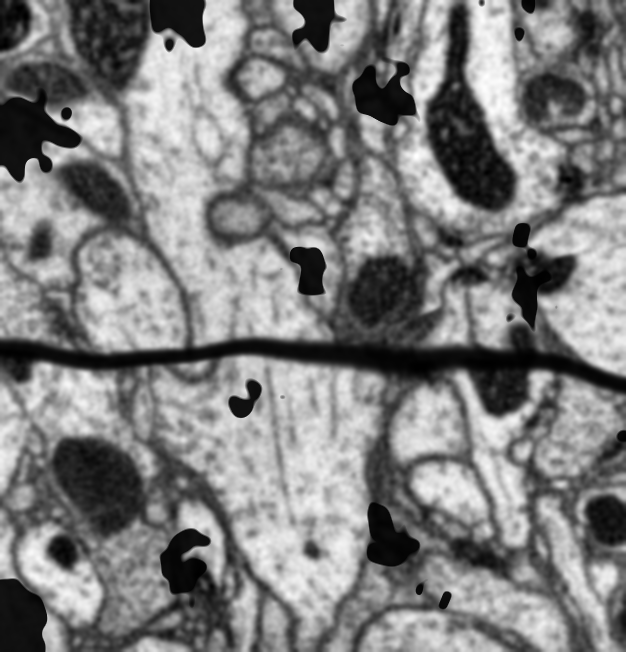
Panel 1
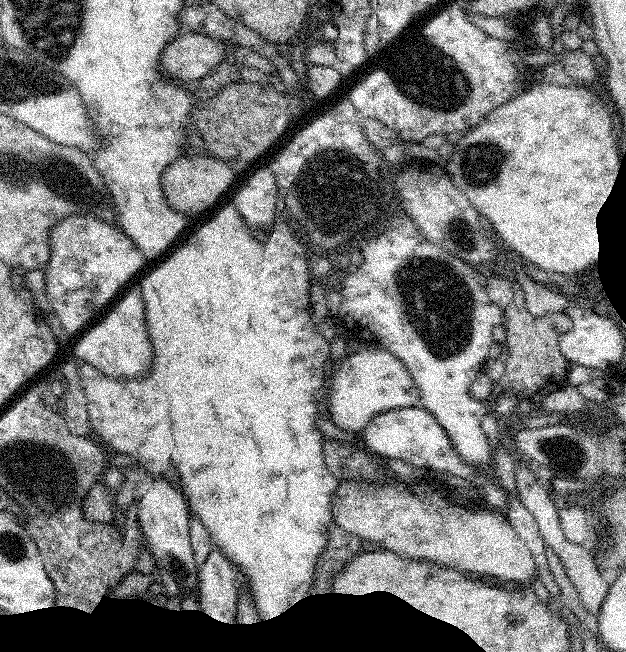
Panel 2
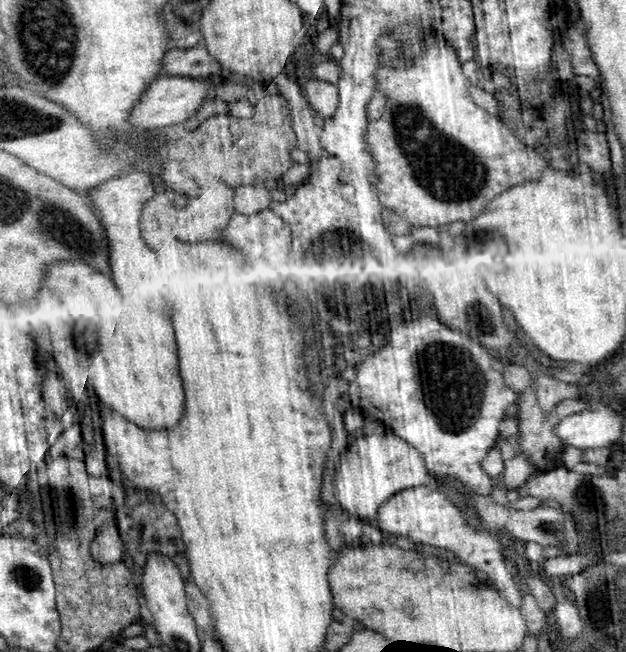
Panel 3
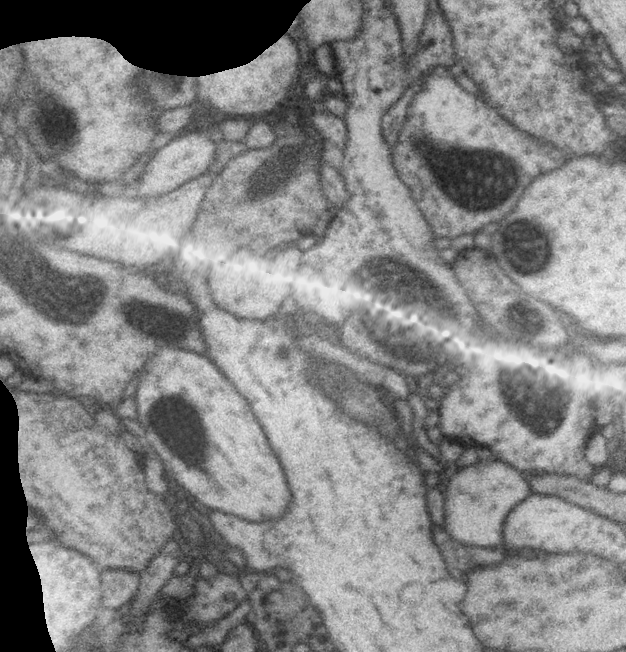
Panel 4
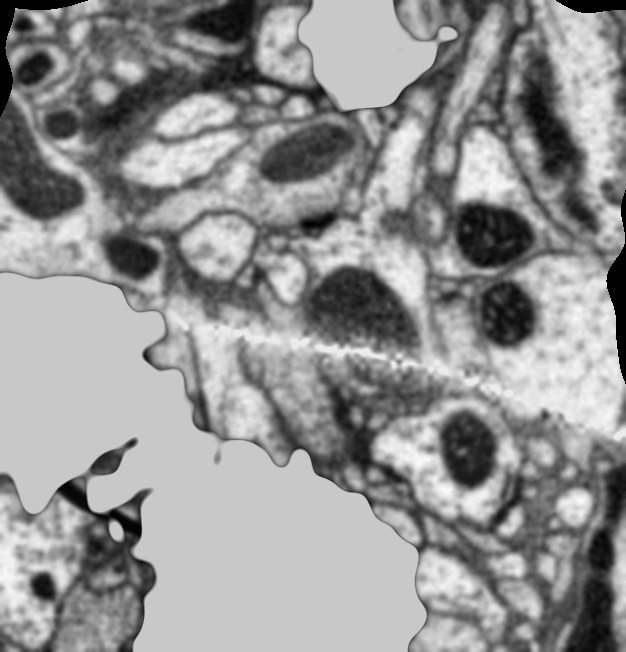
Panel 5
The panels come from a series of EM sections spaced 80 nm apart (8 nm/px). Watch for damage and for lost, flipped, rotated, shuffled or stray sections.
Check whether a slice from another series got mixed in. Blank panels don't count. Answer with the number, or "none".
none

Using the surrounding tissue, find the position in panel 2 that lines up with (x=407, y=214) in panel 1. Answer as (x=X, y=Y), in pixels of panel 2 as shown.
(x=350, y=108)

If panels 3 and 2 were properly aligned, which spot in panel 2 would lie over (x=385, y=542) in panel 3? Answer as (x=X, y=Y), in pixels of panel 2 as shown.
(x=380, y=467)

